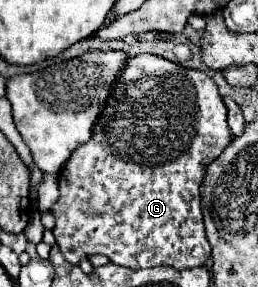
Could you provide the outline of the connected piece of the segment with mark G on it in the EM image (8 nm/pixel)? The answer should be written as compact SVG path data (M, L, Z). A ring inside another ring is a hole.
M158 55L130 57L116 83L112 95L92 129L92 139L80 145L58 175L60 197L50 213L56 219L54 237L72 265L90 255L106 255L112 263L146 269L170 265L174 269L200 267L210 257L210 243L204 233L200 211L200 185L206 165L218 157L232 141L226 121L226 107L218 87L204 71L192 71Z

